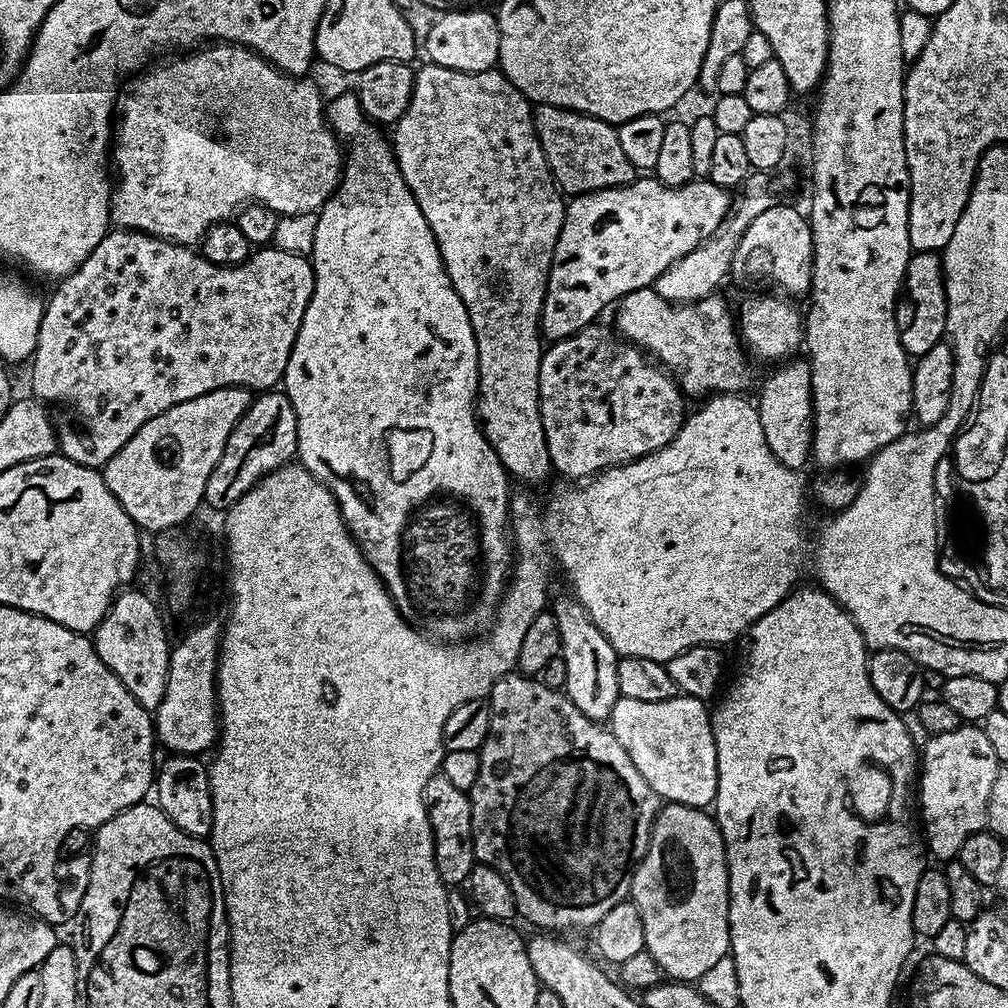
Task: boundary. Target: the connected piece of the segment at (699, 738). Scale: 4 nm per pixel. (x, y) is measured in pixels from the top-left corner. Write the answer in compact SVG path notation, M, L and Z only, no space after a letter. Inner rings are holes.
M677 694L674 698L662 702L638 702L635 698L625 696L616 701L610 717L610 731L614 738L618 738L618 742L622 742L622 750L630 754L630 762L638 766L638 774L646 778L650 790L656 793L661 801L703 809L707 809L715 801L718 790L718 758L708 707L705 701L683 694Z

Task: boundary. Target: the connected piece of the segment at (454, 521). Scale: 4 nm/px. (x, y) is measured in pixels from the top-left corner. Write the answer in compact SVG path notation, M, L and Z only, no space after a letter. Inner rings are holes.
M355 94L329 99L326 104L326 123L346 145L346 159L336 193L326 201L316 217L314 246L310 253L314 270L314 294L306 306L306 314L302 314L302 326L298 330L294 350L290 350L290 362L286 362L282 381L282 391L290 398L296 415L296 456L315 480L332 491L332 496L340 506L344 525L368 565L386 586L400 615L416 626L432 624L439 616L449 616L448 628L441 630L439 639L444 642L464 642L475 637L479 628L487 629L493 623L514 564L514 544L510 539L510 477L498 454L484 437L476 415L476 391L480 385L480 375L474 326L470 326L470 314L466 314L466 306L450 282L440 257L438 242L410 186L406 186L402 178L402 170L396 161L396 153L392 151L389 137L383 136L380 133L383 131L365 116L360 99Z

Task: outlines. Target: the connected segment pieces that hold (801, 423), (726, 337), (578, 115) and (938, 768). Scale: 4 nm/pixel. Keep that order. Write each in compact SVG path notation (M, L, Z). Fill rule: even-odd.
M789 359L773 367L776 369L760 392L758 407L762 430L770 450L778 462L782 462L782 466L800 470L804 463L809 463L812 451L812 383L807 359L796 359Z
M655 287L643 288L623 296L618 301L616 310L615 331L629 344L635 344L655 363L667 369L676 383L680 385L680 391L685 397L707 398L713 394L736 394L747 382L749 357L746 355L746 348L738 331L738 320L733 309L732 312L728 309L727 302L720 297L720 294L693 300L687 304L673 304L671 300L658 295Z
M553 104L535 105L534 119L538 142L544 151L548 169L552 171L552 179L561 193L579 194L621 188L637 179L638 170L630 158L626 158L618 142L616 128L605 120Z
M962 724L945 734L927 739L927 746L920 758L920 775L918 778L918 806L922 821L922 830L927 851L944 860L955 859L963 842L972 833L981 832L987 825L986 808L990 790L999 772L1000 763L991 743L981 727L974 724Z

